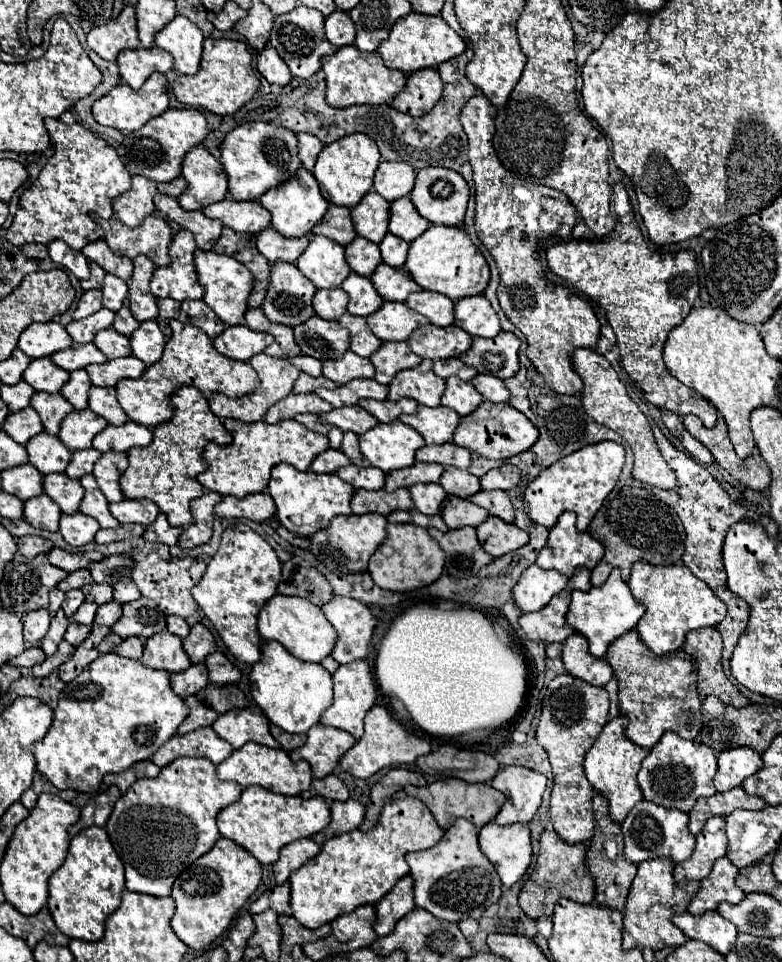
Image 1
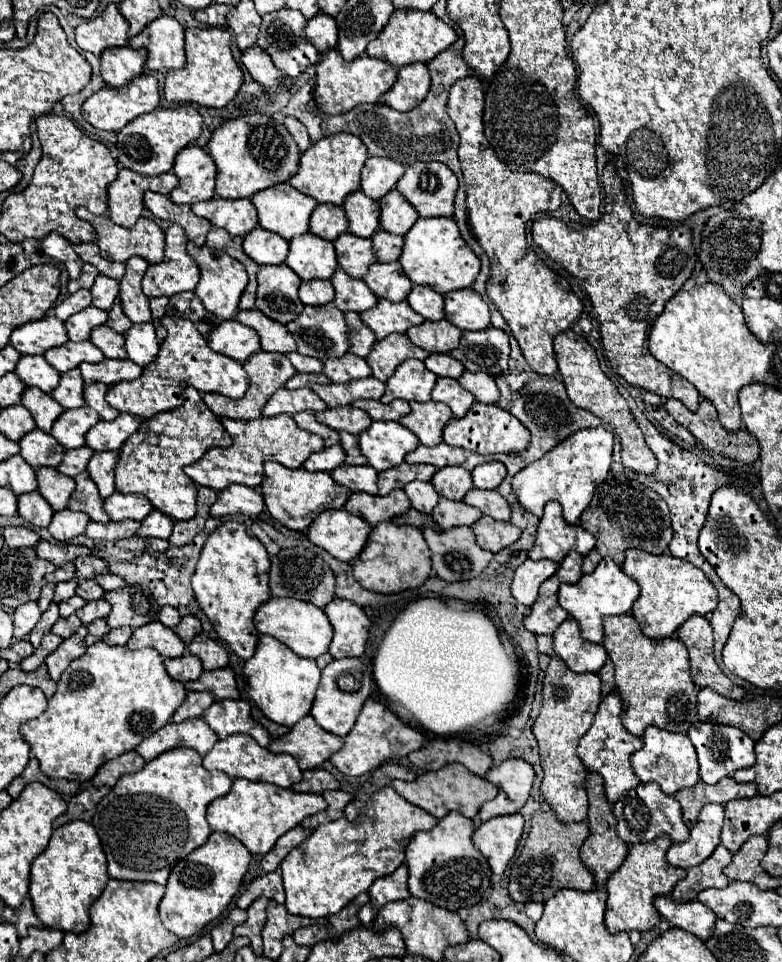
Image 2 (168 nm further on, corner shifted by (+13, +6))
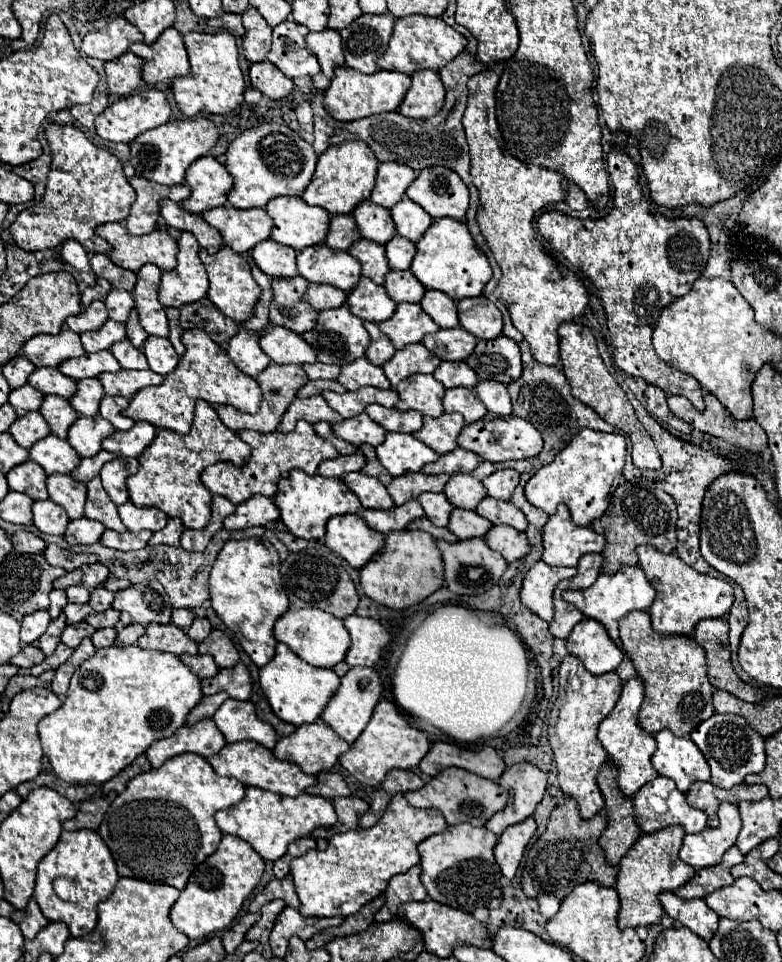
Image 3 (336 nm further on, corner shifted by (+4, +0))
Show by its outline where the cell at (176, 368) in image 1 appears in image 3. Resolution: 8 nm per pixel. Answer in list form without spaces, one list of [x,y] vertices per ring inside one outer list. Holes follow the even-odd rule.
[[[188,329],[182,333],[182,343],[186,347],[186,353],[180,357],[180,363],[176,365],[176,369],[164,377],[162,385],[146,387],[146,389],[138,391],[130,399],[128,407],[124,409],[126,417],[130,417],[134,421],[148,421],[156,427],[170,429],[170,431],[184,435],[190,431],[196,399],[204,399],[212,405],[228,403],[244,413],[256,413],[260,409],[262,393],[260,393],[256,379],[242,373],[238,367],[234,367],[234,363],[226,355],[226,351],[218,343],[214,343],[206,335],[206,331]]]

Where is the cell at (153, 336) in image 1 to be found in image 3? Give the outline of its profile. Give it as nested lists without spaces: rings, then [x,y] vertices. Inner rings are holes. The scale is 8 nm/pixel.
[[[150,335],[144,341],[142,351],[144,351],[146,359],[148,359],[150,369],[160,373],[160,375],[168,375],[170,371],[174,371],[174,367],[180,361],[176,349],[172,347],[172,343],[166,337],[154,337],[154,335]]]

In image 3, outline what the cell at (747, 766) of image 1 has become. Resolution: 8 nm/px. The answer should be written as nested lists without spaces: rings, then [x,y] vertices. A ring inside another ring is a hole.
[[[712,715],[710,719],[702,721],[690,737],[706,757],[712,769],[710,783],[716,787],[732,789],[734,785],[742,783],[748,773],[760,773],[766,765],[764,739],[740,715]]]

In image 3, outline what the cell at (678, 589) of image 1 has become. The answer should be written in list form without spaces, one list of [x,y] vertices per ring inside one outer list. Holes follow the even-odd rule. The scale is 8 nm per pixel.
[[[640,545],[636,553],[638,565],[646,573],[652,587],[656,589],[656,599],[648,609],[654,631],[662,635],[688,635],[700,619],[724,617],[730,611],[734,595],[732,587],[726,581],[698,573],[692,567],[688,567],[680,557],[660,553],[648,545]]]

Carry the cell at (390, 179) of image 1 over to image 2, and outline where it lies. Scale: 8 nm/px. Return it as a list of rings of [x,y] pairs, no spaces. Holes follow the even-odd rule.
[[[369,157],[361,173],[361,191],[377,201],[395,187],[403,173],[405,167],[397,161],[389,161],[385,157]]]

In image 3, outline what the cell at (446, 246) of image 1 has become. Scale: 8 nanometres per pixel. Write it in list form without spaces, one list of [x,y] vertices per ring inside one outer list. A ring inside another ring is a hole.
[[[450,217],[434,219],[432,225],[424,231],[422,239],[416,243],[416,255],[410,271],[426,289],[438,289],[450,295],[454,301],[464,297],[478,297],[482,295],[492,269],[486,255],[480,253],[480,249],[474,245],[476,243],[464,221],[454,221]]]

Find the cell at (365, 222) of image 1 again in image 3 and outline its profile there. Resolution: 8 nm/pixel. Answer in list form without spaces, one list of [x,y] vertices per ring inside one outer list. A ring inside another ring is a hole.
[[[370,199],[362,201],[354,209],[352,215],[354,215],[354,219],[356,219],[358,227],[360,227],[362,237],[368,239],[368,241],[374,241],[374,243],[384,245],[384,243],[388,243],[396,235],[396,229],[394,229],[390,211],[384,209],[384,207],[378,207]]]

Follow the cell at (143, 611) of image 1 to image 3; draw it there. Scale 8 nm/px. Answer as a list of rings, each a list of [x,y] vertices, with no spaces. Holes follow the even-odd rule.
[[[142,583],[130,585],[116,593],[112,603],[114,609],[120,611],[120,621],[124,625],[142,623],[144,627],[150,623],[170,623],[170,601],[160,583]]]

